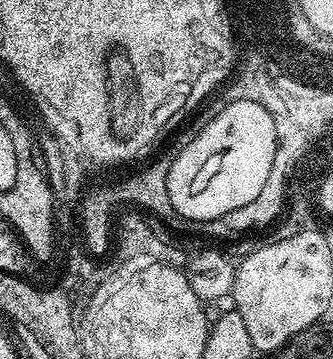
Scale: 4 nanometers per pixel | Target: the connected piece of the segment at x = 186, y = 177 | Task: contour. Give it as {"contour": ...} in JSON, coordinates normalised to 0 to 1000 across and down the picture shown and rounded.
{"contour":[[[697,281],[670,298],[514,451],[505,543],[526,593],[565,618],[679,607],[691,588],[745,574],[790,529],[832,435],[829,340],[793,295]]]}

